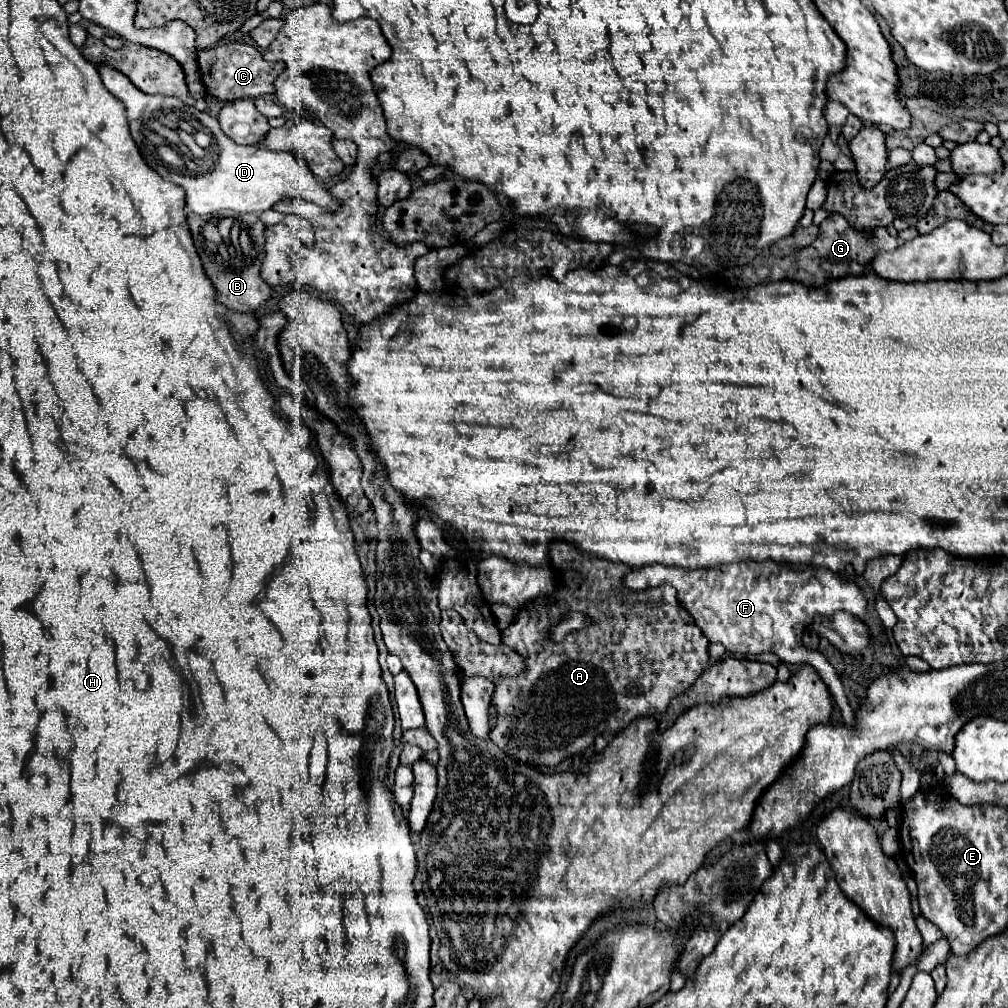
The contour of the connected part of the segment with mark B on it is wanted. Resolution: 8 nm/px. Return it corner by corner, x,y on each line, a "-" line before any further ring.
188,213
188,225
192,231
192,239
194,245
200,253
204,271
208,275
208,279
212,281
214,289
216,289
216,301
226,305
232,311
240,311
240,313
252,313
256,311
268,297
270,297
270,287
266,285
266,281
260,277
260,265
264,259
264,223
258,219
258,215
238,215
240,223
242,223
242,231
240,231
240,241
238,241
238,253
228,251
228,255
222,255
222,247
208,241
204,237
204,227
212,221
212,217
206,215
194,215

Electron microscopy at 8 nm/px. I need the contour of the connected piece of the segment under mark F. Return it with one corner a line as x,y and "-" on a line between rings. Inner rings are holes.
774,561
766,563
732,563
718,569
698,569
688,571
682,567
652,565
642,567
640,571
630,571
624,575
624,585
634,591
644,591
650,585
672,585
678,591
678,601
694,617
696,625
706,633
712,643
722,643
728,653
766,653
772,651
780,661
788,665
808,663
812,665
824,683
830,687
836,705
838,705
843,723
852,729
855,725
854,711
850,707
844,686
840,683
834,667
828,661
822,661
818,651
808,651
804,647
802,635
812,625
815,615
830,615
836,611
846,611
854,617
864,619
868,613
868,603
856,583
852,583
840,574
830,573
828,569
810,569
802,571
786,569

